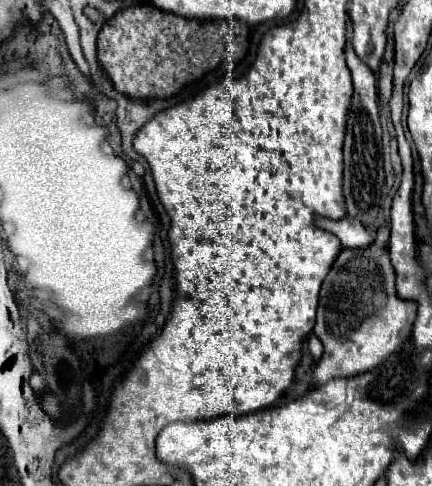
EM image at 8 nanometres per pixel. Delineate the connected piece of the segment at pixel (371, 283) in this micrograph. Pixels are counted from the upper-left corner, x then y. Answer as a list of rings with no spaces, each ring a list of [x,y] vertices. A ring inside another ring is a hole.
[[[382,226],[370,248],[342,250],[322,284],[314,334],[324,344],[324,354],[314,370],[316,386],[332,378],[346,378],[376,368],[394,354],[412,332],[416,302],[402,300],[396,294],[396,274],[388,256],[388,240],[390,228]]]

